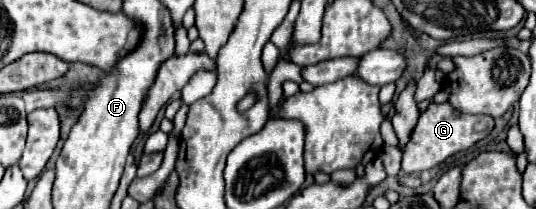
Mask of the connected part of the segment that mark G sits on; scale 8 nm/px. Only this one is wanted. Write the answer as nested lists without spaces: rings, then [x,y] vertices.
[[[432,102],[424,112],[420,112],[420,118],[412,130],[412,140],[408,140],[408,146],[404,146],[402,150],[402,170],[406,174],[420,174],[422,170],[434,168],[448,156],[466,150],[474,142],[488,136],[492,126],[494,126],[492,116],[468,116],[456,112],[452,106],[448,106],[448,102],[446,104]]]

